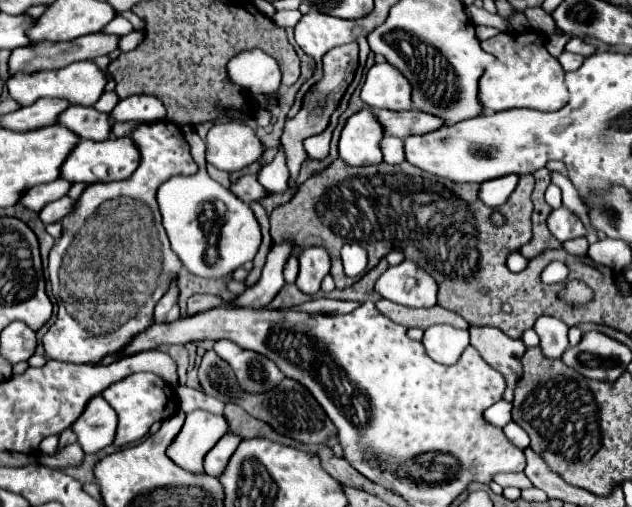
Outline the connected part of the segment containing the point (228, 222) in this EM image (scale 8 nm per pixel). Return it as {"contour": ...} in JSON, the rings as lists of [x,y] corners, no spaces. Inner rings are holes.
{"contour":[[[191,125],[182,127],[182,131],[199,171],[189,177],[171,177],[159,187],[157,203],[163,217],[163,227],[169,235],[171,249],[193,275],[223,279],[243,263],[253,261],[261,245],[261,229],[251,207],[207,175],[205,142]]]}

